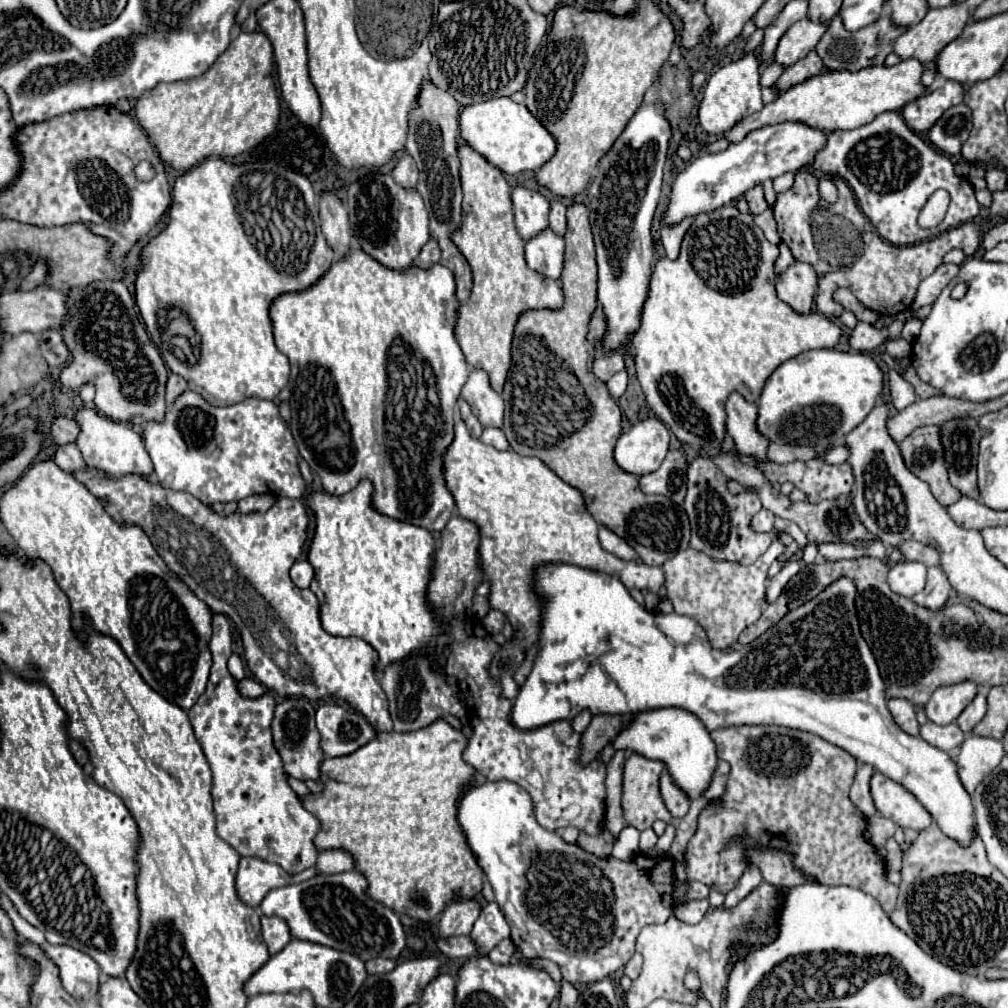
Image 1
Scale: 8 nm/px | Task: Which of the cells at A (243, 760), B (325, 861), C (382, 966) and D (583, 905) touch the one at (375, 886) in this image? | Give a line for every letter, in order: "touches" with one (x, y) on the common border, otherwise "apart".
A: touches (315, 817)
B: touches (344, 850)
C: apart
D: touches (464, 833)

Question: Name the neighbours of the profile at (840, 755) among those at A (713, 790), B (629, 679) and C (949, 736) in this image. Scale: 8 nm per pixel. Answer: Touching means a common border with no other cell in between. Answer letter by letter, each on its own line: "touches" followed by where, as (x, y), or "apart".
A: touches (726, 779)
B: touches (792, 728)
C: apart

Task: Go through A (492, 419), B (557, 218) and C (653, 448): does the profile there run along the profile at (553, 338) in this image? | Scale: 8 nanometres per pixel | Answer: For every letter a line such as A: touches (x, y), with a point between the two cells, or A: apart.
A: touches (504, 410)
B: touches (566, 220)
C: touches (616, 463)

